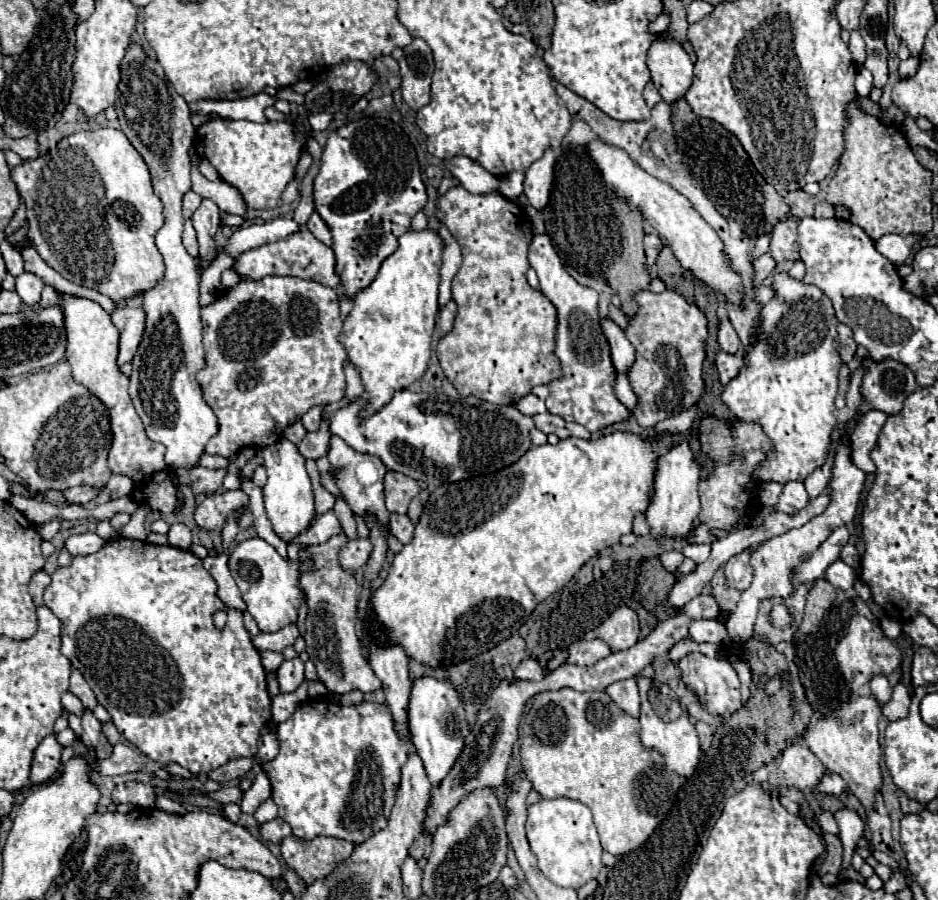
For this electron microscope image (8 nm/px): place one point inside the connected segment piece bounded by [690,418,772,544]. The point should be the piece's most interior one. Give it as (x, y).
(730, 493)

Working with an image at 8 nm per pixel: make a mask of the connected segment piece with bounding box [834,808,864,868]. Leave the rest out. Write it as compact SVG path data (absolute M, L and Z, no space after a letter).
M842 808L834 814L838 828L840 828L840 840L844 844L844 858L842 858L842 868L850 868L852 864L852 854L854 854L854 846L860 840L860 836L864 834L864 822L860 820L860 816L848 808Z

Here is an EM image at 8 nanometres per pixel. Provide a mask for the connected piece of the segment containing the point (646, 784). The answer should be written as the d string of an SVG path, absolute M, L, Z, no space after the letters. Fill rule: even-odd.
M560 688L556 692L536 694L524 718L522 732L520 758L532 788L542 798L564 796L586 804L592 810L602 848L614 856L630 852L648 840L668 814L680 788L682 778L666 770L664 758L656 750L648 750L640 744L640 722L620 710L606 692L576 692L572 688Z

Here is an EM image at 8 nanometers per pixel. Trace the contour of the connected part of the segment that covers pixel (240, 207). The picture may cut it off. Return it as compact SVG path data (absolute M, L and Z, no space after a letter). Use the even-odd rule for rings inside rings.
M192 150L192 190L196 194L200 194L202 198L210 198L214 200L224 212L228 214L238 214L238 216L244 216L248 212L248 206L244 204L244 198L240 196L240 192L224 182L224 180L216 180L216 182L210 182L206 180L200 172L198 172L198 160L196 160L196 152Z

